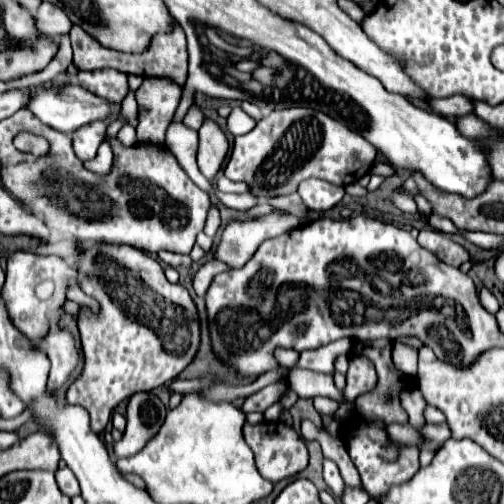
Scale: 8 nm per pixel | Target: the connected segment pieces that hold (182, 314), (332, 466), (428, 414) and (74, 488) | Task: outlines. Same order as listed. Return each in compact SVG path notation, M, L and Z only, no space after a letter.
M93 244L81 250L81 256L75 264L77 272L83 274L79 288L99 302L99 310L93 312L89 306L79 310L79 332L81 346L85 354L85 366L81 376L67 390L67 404L83 406L91 416L93 432L101 434L111 418L113 408L141 390L155 390L169 384L183 372L195 358L201 344L201 324L199 312L189 290L181 284L171 284L157 260L141 252L139 248L127 244Z
M325 460L323 478L325 478L327 486L333 490L333 494L335 494L335 496L341 496L345 482L343 482L343 478L341 478L341 474L339 474L339 468L337 468L337 464L335 464L333 460Z
M427 406L427 408L425 408L425 422L429 422L429 424L443 424L443 422L447 422L447 420L445 420L445 414L443 414L439 408Z
M65 466L65 468L59 468L55 472L55 478L57 478L57 484L61 488L61 492L65 492L67 496L75 496L79 494L79 484L77 484L77 478L73 476L73 472Z

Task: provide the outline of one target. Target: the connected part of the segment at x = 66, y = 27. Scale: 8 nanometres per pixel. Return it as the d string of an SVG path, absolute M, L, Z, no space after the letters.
M43 2L43 6L39 8L39 12L35 14L35 28L37 32L45 34L47 38L61 38L63 34L69 34L71 32L71 20L67 18L67 14L49 4L49 2Z

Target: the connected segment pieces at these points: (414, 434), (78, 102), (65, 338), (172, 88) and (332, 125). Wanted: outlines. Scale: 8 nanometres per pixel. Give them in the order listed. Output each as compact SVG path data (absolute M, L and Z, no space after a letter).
M391 424L391 426L385 426L385 432L389 438L405 444L417 444L421 440L419 432L409 424Z
M65 84L65 88L51 88L51 86L39 88L39 90L33 92L33 96L31 96L31 100L29 100L29 104L25 108L29 112L33 112L33 116L37 116L49 128L65 132L65 134L69 134L69 132L77 130L79 126L85 126L85 124L89 124L89 122L93 122L97 118L101 118L101 120L107 118L107 116L117 118L119 110L121 110L121 106L113 106L107 100L87 92L85 88L81 88L77 84Z
M55 326L49 330L47 336L43 336L39 342L33 342L35 350L41 350L51 360L49 380L47 380L47 392L53 394L57 388L67 384L81 360L81 354L75 346L75 338L69 328Z
M143 80L143 86L135 92L137 104L141 108L139 112L139 124L137 124L137 144L155 144L167 150L165 144L165 132L169 128L169 124L173 122L175 110L179 106L181 100L181 86L173 84L171 80Z
M285 108L273 110L269 116L261 118L251 132L235 138L233 152L225 166L225 176L233 182L245 182L249 186L249 192L257 198L275 198L297 192L299 184L307 178L321 178L337 186L353 184L373 168L375 156L377 150L363 136L357 136L327 114L311 108Z

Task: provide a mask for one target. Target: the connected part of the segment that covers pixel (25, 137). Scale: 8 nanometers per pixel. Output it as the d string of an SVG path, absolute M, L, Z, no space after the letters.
M21 132L15 138L15 144L27 144L27 152L31 152L33 156L45 156L45 152L49 152L49 140L45 140L45 136L41 134L33 134L33 132Z

